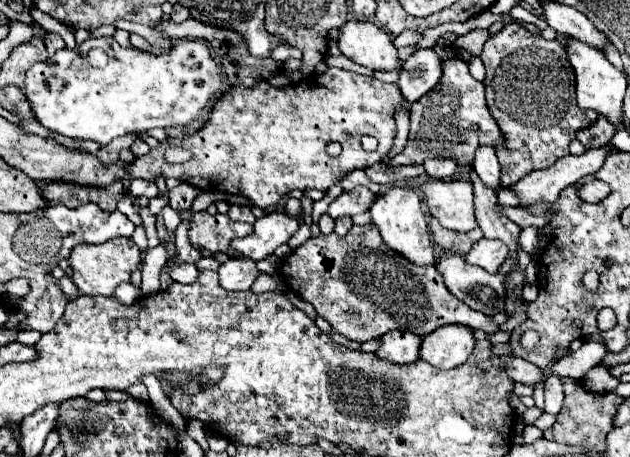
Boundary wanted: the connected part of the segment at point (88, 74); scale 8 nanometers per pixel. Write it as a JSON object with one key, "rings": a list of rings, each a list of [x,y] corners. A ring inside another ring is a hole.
{"rings":[[[90,38],[74,50],[58,50],[44,62],[36,62],[24,80],[24,98],[28,100],[34,118],[48,130],[58,132],[68,138],[94,140],[98,144],[108,144],[118,136],[130,132],[146,132],[152,128],[172,128],[190,124],[200,110],[204,110],[222,92],[222,78],[216,62],[210,56],[206,42],[202,40],[180,40],[174,42],[166,56],[154,56],[138,48],[120,48],[114,38]],[[90,54],[106,54],[106,62],[98,66],[90,60]]]}

